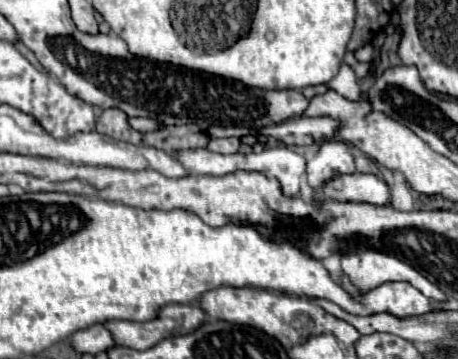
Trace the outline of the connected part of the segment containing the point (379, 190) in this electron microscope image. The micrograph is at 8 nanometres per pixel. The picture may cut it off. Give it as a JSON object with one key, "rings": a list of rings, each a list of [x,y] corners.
{"rings":[[[338,174],[322,186],[324,198],[340,202],[368,202],[368,204],[388,204],[390,190],[388,184],[374,174]]]}

